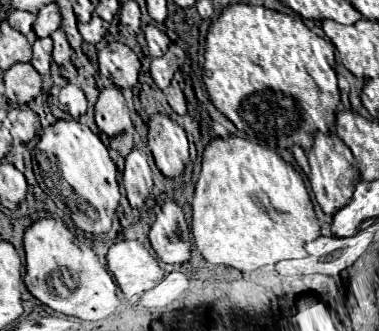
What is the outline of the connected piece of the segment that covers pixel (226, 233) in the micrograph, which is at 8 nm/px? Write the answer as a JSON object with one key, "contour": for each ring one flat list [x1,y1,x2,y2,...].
{"contour":[[227,136,215,138,203,152,203,170,193,196,191,232,195,246,209,264,223,264,237,270,257,270,289,258,305,258,305,244,319,238,319,220,313,212,309,192,299,172,287,164,277,152,259,146,247,138]]}

